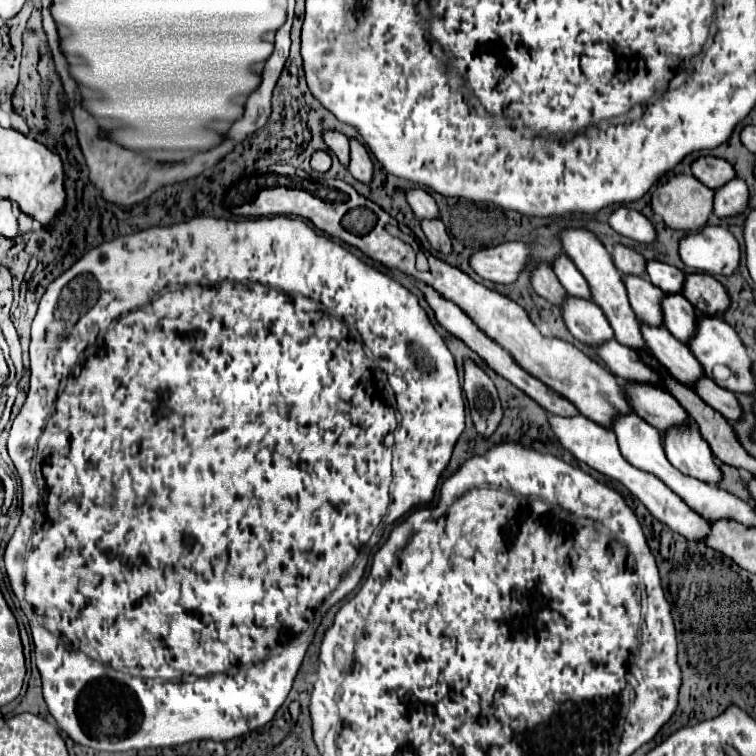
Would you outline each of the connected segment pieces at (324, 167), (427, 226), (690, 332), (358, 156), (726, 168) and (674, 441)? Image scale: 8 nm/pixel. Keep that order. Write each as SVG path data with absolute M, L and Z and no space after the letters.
M323 150L315 152L313 158L311 158L311 168L315 172L327 172L331 168L331 156L327 152L323 152Z
M425 220L425 222L421 222L421 228L423 228L429 244L437 252L443 252L443 254L451 254L453 252L451 238L447 236L447 230L445 230L445 226L443 226L441 220Z
M681 294L665 296L663 300L665 312L665 328L683 344L697 334L697 312L695 306Z
M351 140L351 162L349 162L349 172L355 180L363 184L371 184L373 180L373 164L371 158L365 150L365 146L359 140Z
M711 156L695 160L691 164L691 170L693 170L693 176L711 190L725 186L729 180L733 180L737 176L735 168L729 162L719 160L719 158L711 158Z
M685 426L685 430L671 428L665 434L665 454L669 462L685 476L703 480L707 484L719 484L723 480L721 468L709 444L699 434L697 426Z

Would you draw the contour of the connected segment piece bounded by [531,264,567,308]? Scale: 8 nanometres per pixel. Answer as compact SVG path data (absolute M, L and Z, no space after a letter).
M541 264L531 274L531 284L533 284L533 290L539 296L543 296L547 302L551 302L557 308L563 306L563 300L565 300L567 292L565 292L565 288L561 288L561 282L557 280L557 276L555 276L555 272L553 272L551 266Z

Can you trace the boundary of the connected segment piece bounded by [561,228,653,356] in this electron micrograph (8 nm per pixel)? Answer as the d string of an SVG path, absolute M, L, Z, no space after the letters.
M575 228L563 230L561 232L561 242L563 242L563 248L565 248L567 256L575 262L575 266L583 272L585 280L589 282L593 302L597 302L599 308L605 312L611 328L615 330L617 342L621 342L627 348L633 348L637 352L643 352L643 354L647 352L651 356L653 352L651 352L651 348L647 346L647 342L645 342L645 338L641 334L641 324L639 324L639 320L637 320L637 316L635 316L635 312L633 312L633 308L629 304L621 272L617 272L617 268L613 266L613 260L609 256L609 252L603 248L603 244L589 230L575 230Z

